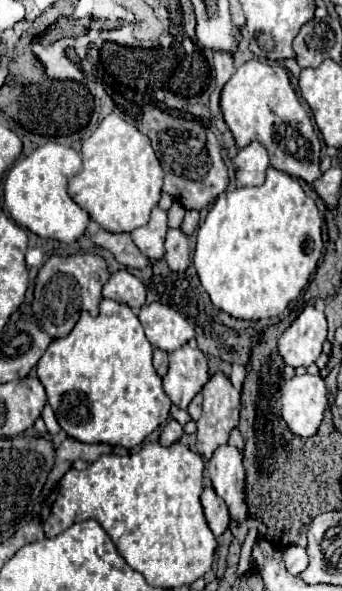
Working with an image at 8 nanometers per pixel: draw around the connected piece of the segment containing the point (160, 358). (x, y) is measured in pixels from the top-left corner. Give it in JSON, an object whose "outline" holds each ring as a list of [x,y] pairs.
{"outline":[[[154,349],[154,369],[160,377],[166,375],[166,371],[168,371],[168,353],[166,351]]]}

